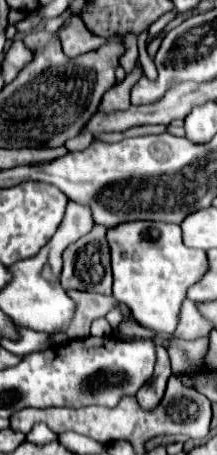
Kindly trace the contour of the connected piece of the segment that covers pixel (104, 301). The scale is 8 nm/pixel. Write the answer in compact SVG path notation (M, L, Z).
M71 290L67 296L75 302L75 316L71 318L71 324L67 326L65 334L69 338L85 338L89 336L89 326L95 318L105 316L111 308L119 308L123 318L131 316L131 310L125 304L119 304L113 296L103 296L103 294L93 294L93 292L79 292Z

